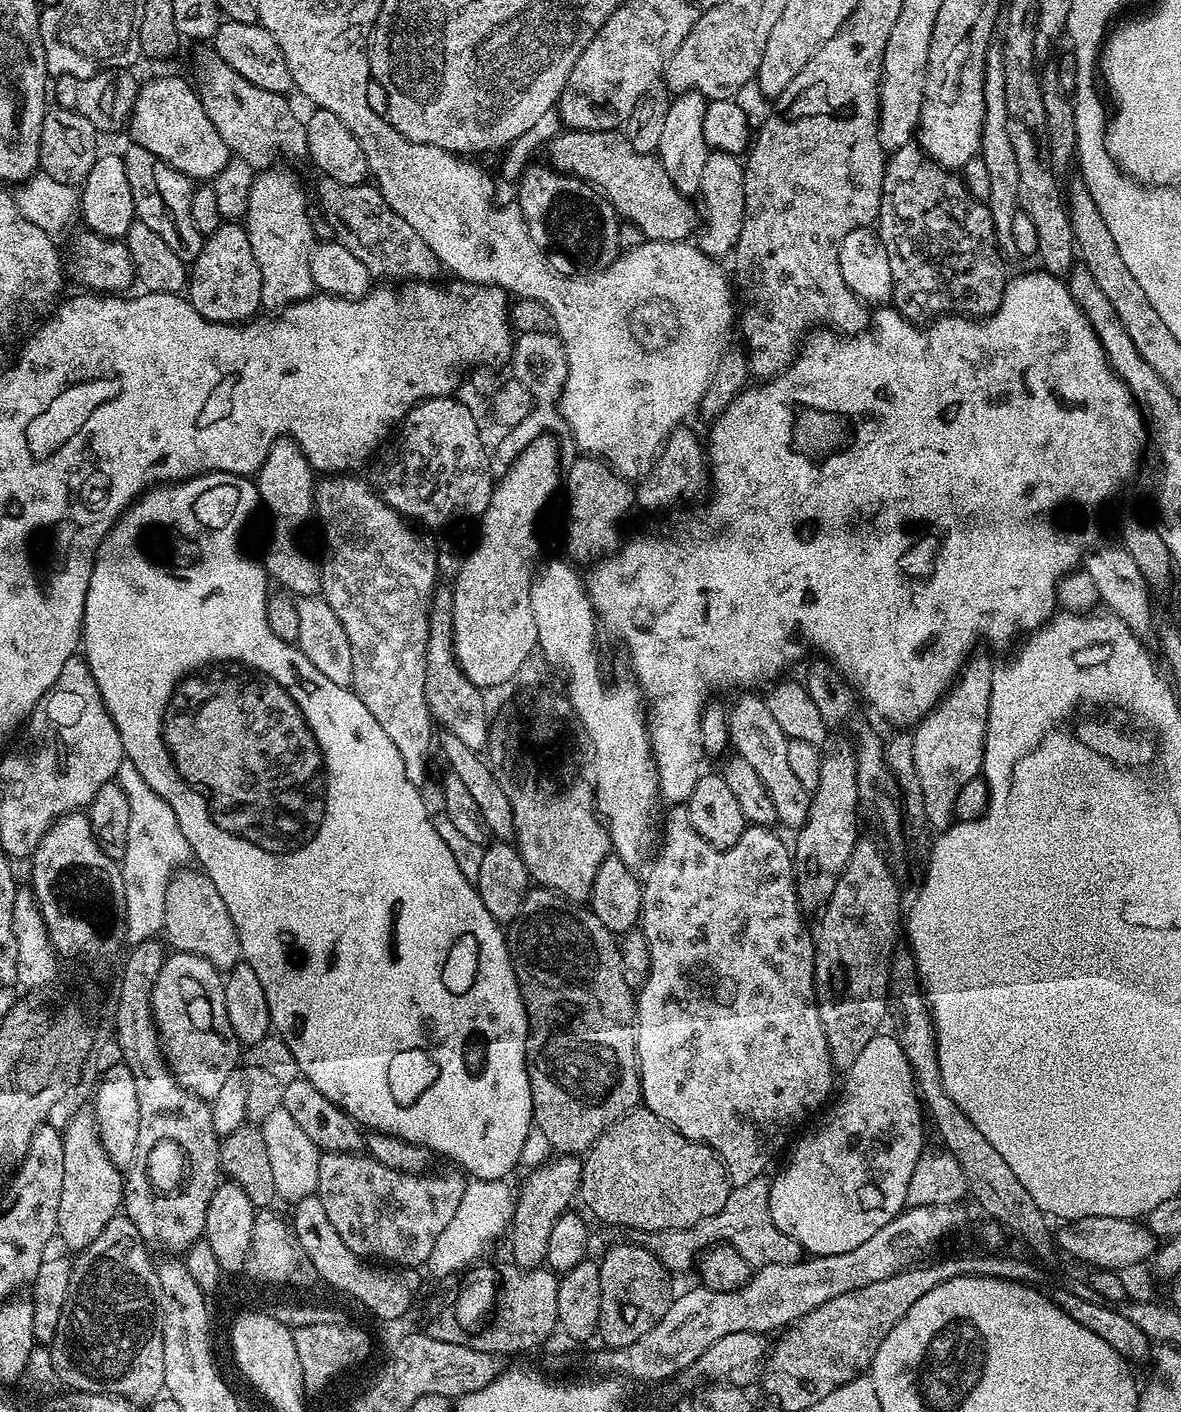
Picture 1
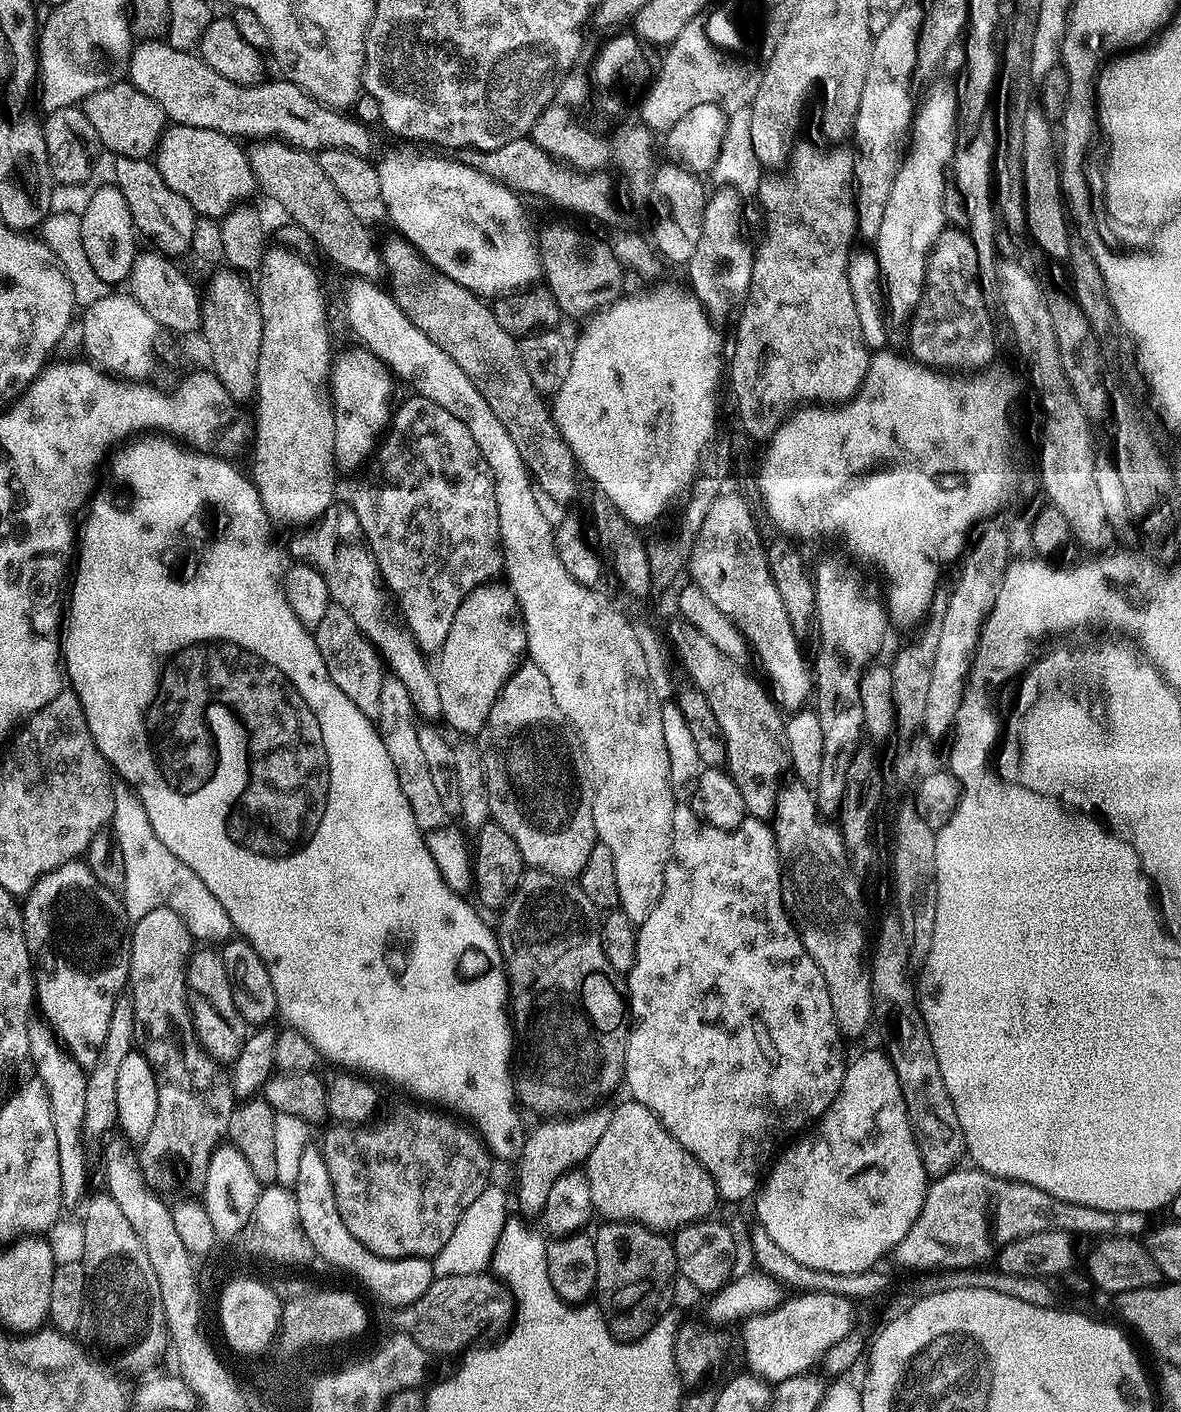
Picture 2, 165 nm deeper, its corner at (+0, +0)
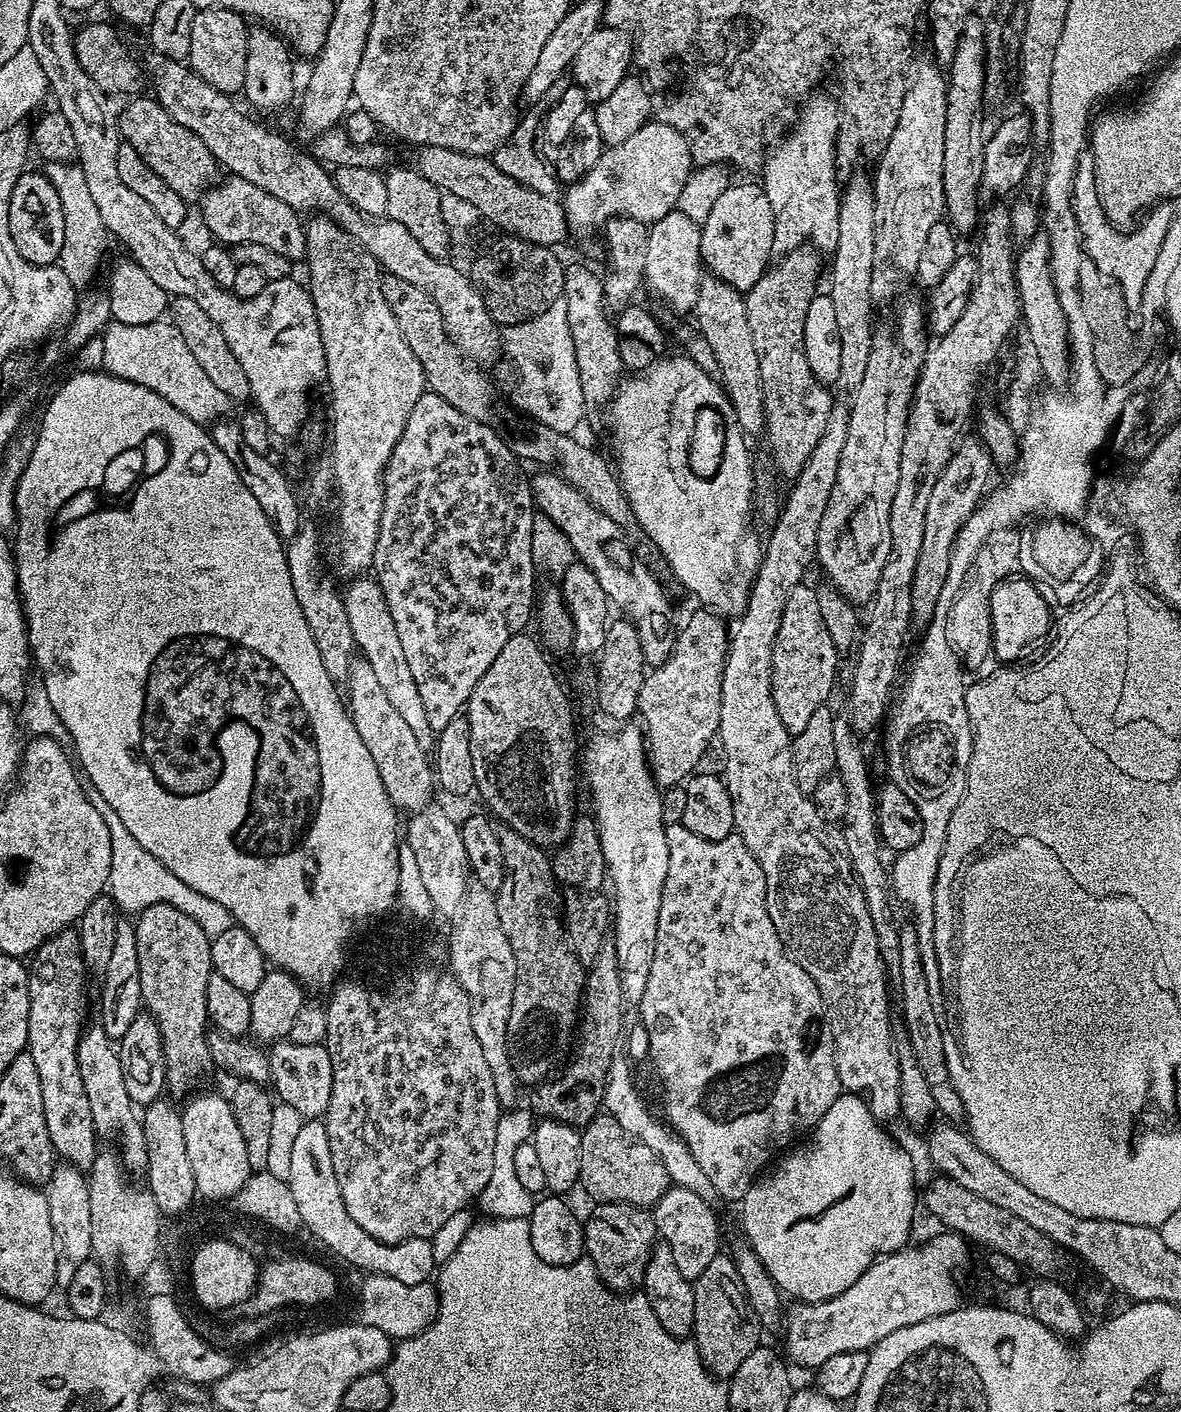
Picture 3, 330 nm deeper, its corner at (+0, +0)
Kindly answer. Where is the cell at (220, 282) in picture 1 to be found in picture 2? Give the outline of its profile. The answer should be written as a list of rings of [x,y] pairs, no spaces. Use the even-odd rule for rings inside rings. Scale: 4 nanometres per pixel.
[[[232,268],[218,271],[210,280],[200,306],[202,337],[212,355],[211,371],[222,382],[233,402],[251,401],[256,395],[258,354],[262,346],[260,302],[243,273]]]

